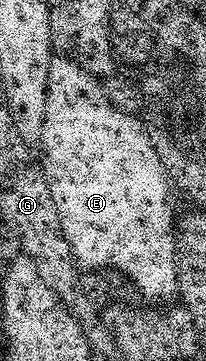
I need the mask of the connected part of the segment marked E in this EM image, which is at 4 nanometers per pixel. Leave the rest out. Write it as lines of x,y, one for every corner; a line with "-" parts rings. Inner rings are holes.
55,54
51,58
51,62
49,63
49,69
47,70
47,102
45,103
45,113
43,114
43,130
41,131
41,135
39,137
39,145
41,144
41,156
39,152
39,160
43,165
43,171
45,173
45,181
47,182
47,186
51,190
51,198
55,202
55,210
59,214
59,222
63,226
63,234
67,238
67,242
71,246
71,254
73,255
73,259
77,261
78,265
82,269
86,268
114,268
115,270
119,270
123,275
129,279
133,285
137,287
138,293
142,297
146,296
146,301
149,302
169,302
169,300
178,295
177,291
177,261
179,259
179,240
175,235
175,216
173,220
173,192
175,193
175,185
172,180
169,179
169,174
166,172
165,167
163,166
163,162
159,158
159,154
155,154
155,146
151,146
151,138
147,138
147,130
145,129
142,117
140,115
134,114
132,111
116,108
115,105
112,104
111,101
107,98
107,94
105,93
105,89
103,87
102,81
98,79
98,77
93,76
88,72
87,69
80,66
76,60
74,60
71,56
66,54

